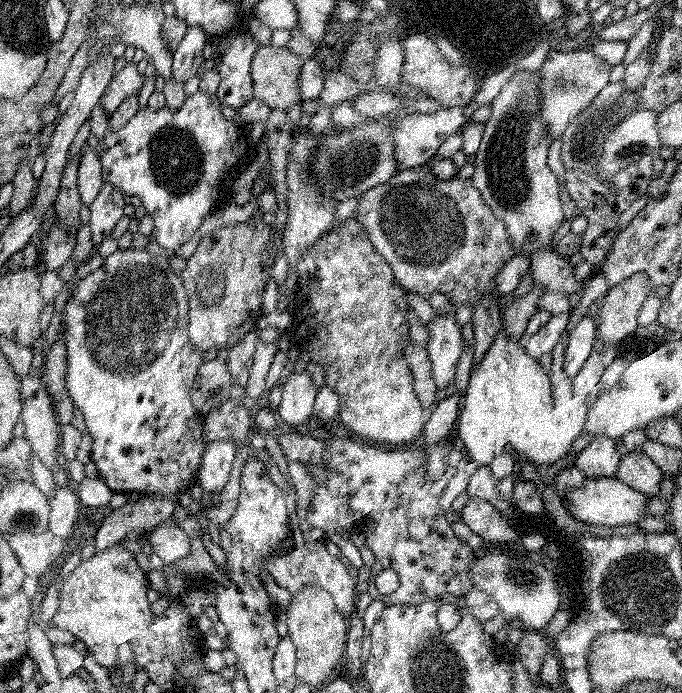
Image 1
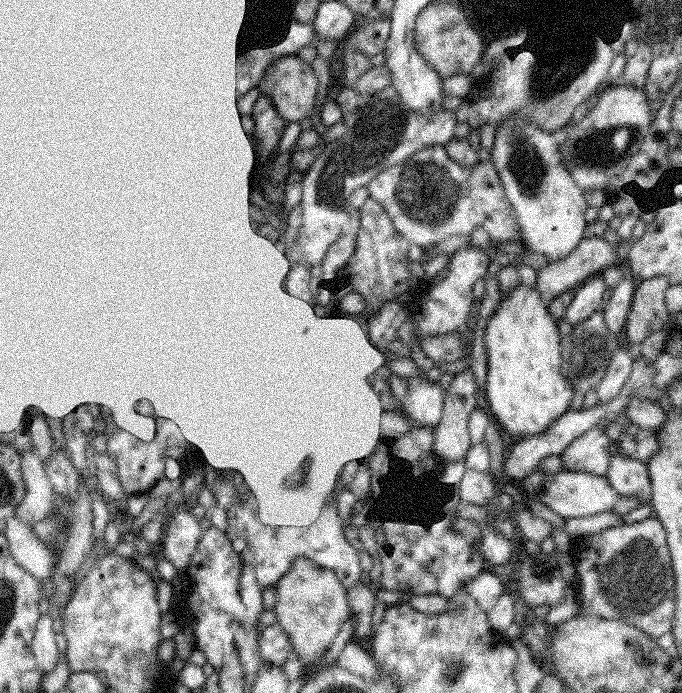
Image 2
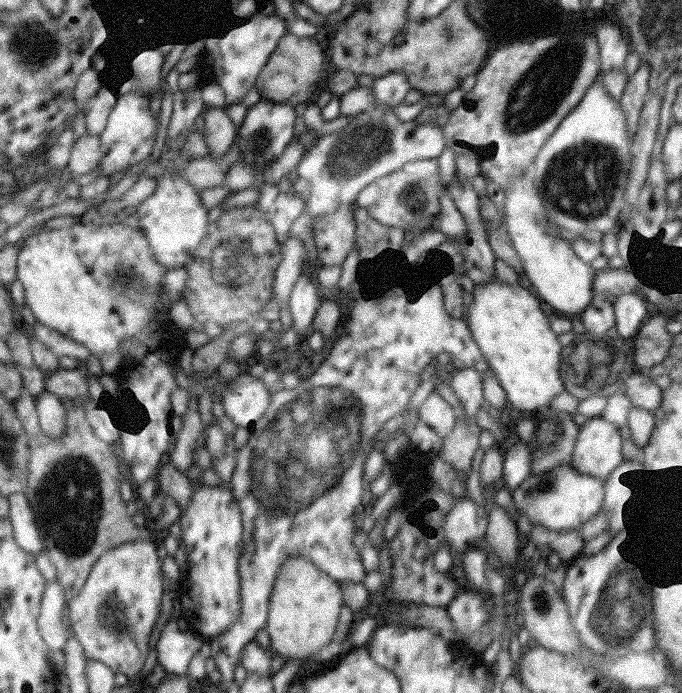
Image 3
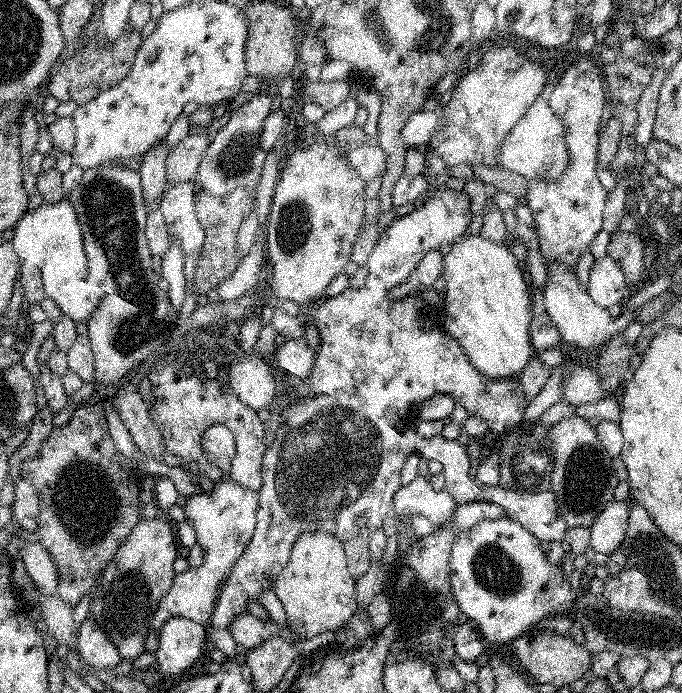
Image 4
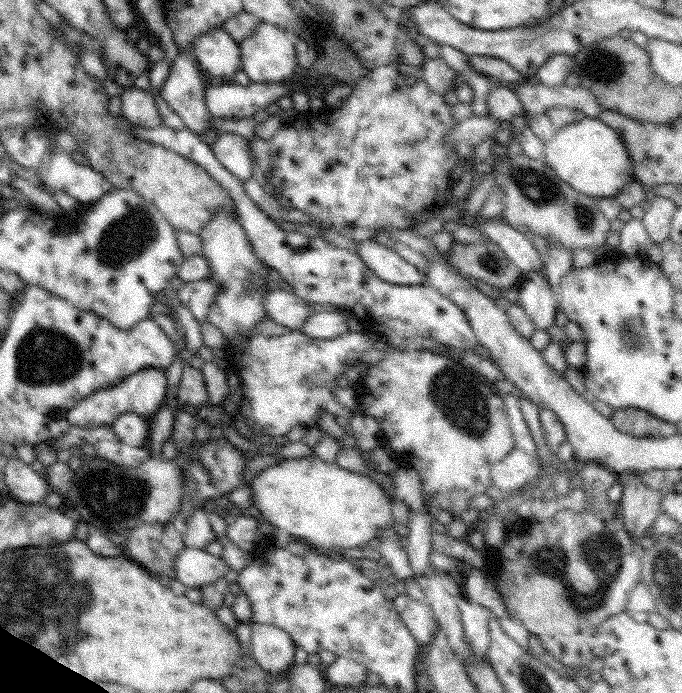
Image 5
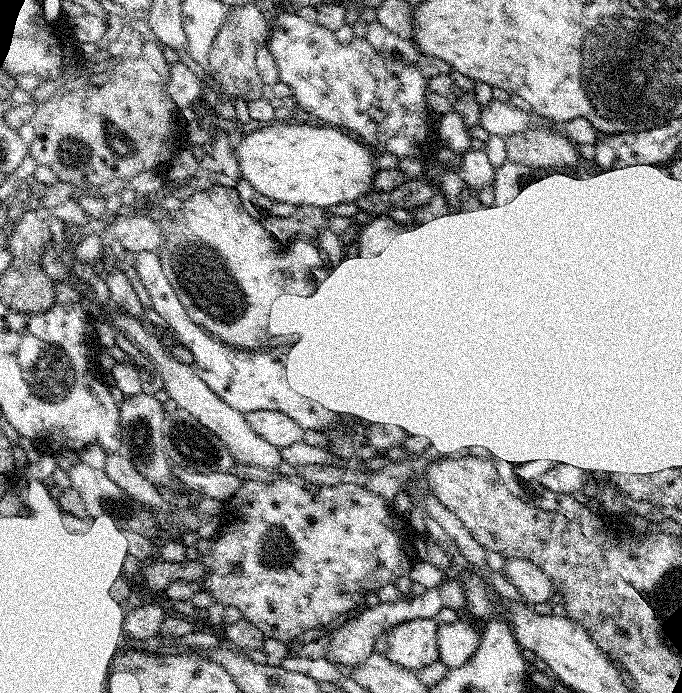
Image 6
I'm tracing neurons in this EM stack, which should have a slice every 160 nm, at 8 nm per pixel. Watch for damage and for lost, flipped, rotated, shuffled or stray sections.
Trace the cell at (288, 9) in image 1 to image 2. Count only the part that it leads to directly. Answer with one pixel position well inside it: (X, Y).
(247, 70)

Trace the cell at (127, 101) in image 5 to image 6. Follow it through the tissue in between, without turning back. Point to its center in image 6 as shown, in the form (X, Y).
(537, 586)

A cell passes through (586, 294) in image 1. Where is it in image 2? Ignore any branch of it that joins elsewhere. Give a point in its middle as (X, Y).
(588, 351)

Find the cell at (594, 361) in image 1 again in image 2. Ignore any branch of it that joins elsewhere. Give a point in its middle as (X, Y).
(618, 371)

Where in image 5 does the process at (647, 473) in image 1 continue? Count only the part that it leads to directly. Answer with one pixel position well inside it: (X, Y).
(26, 486)

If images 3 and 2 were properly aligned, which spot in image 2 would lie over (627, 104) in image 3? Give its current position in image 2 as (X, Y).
(627, 94)

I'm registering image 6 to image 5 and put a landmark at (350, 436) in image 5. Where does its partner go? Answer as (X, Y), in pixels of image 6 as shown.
(302, 237)

